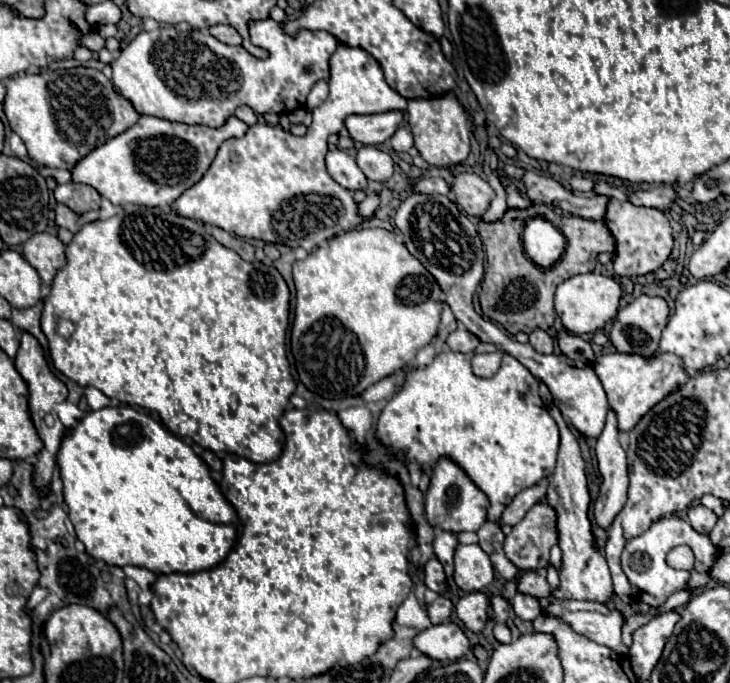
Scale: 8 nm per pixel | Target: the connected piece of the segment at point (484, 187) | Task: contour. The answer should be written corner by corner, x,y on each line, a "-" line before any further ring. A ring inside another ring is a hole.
458,174
450,186
454,202
470,216
482,216
494,198
494,190
478,174

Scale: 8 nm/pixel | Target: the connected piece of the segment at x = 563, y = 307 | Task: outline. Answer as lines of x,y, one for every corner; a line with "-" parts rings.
578,274
572,276
568,280
564,280
558,288
556,288
556,298
554,298
554,310
558,314
558,318
562,320
562,326
576,334
576,336
584,336
584,334
594,334
596,330
602,330
606,322
610,322
616,316
618,310
618,302
620,302
622,290
620,286
602,274

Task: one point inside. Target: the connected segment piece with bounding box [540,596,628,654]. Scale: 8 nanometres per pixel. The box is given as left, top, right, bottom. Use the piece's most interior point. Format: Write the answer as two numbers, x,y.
601,623

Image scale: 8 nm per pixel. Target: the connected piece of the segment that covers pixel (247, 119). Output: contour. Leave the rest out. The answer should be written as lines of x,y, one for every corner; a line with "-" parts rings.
240,106
234,116
236,116
238,120
242,120
246,126
254,126
254,124
258,122
258,118
256,118
256,114
254,114
254,110
252,110
250,106

